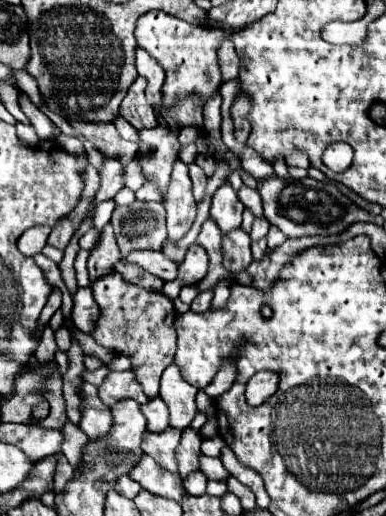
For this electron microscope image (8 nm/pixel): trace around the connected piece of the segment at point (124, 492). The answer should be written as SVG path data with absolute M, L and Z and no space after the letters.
M122 475L118 481L116 481L116 485L114 485L114 489L122 495L122 497L126 497L126 499L134 499L138 493L140 493L140 483L136 483L134 479L130 479L128 475Z

